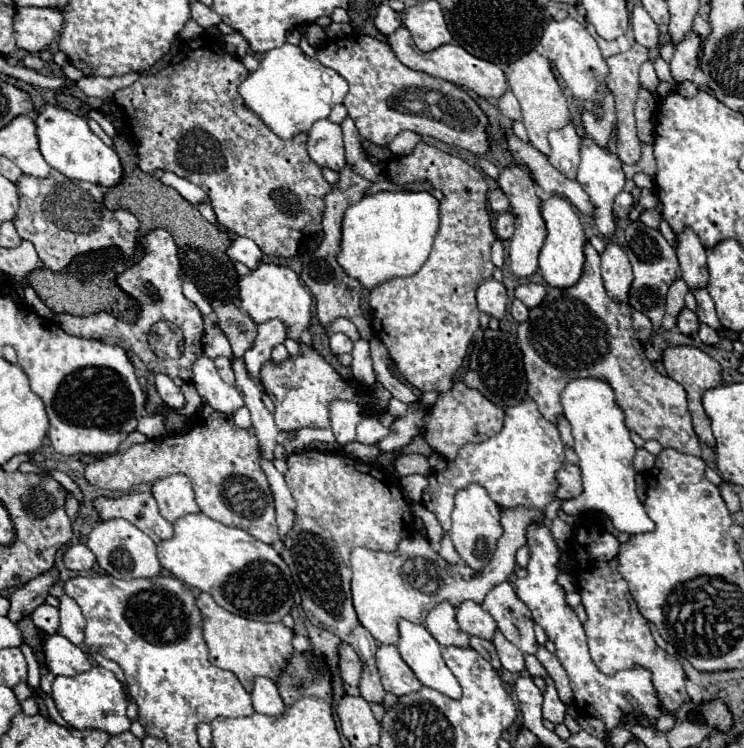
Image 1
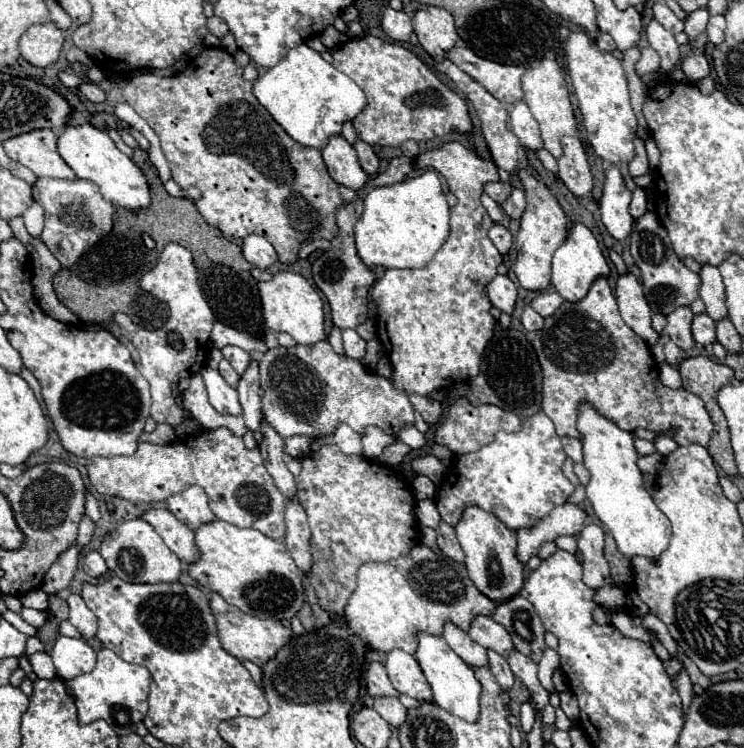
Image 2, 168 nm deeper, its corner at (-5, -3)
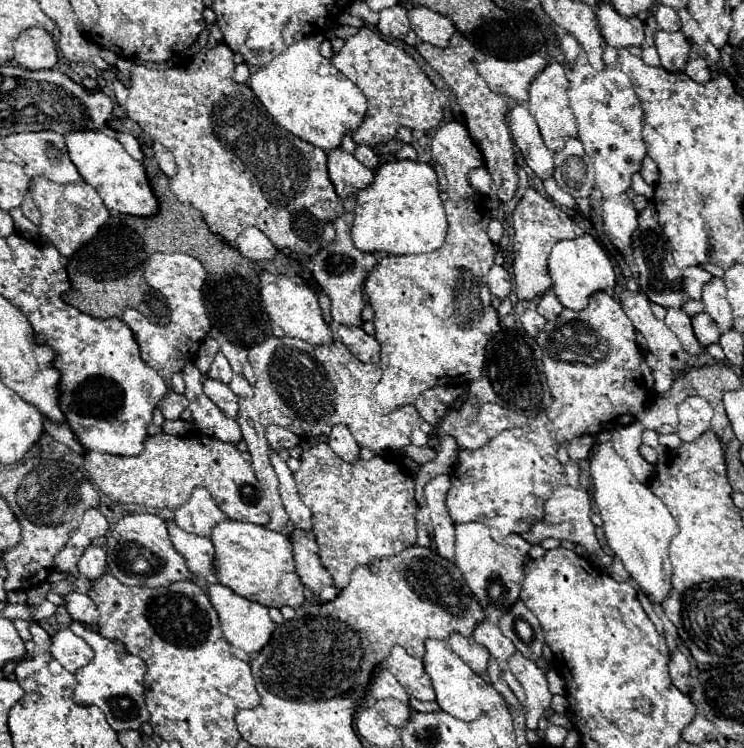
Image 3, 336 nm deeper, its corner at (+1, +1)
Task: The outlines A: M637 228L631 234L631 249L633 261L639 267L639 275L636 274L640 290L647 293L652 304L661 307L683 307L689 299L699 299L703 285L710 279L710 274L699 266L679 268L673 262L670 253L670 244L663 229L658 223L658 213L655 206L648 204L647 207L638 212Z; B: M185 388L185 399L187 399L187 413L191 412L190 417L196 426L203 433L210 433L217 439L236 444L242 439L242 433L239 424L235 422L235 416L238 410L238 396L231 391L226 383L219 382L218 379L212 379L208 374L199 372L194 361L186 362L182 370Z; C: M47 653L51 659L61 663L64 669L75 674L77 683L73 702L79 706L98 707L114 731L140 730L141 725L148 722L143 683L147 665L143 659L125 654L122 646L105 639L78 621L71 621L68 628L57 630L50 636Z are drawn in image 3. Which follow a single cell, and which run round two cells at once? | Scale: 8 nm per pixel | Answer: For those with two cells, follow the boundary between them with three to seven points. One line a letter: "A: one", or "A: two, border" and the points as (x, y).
A: one
B: two, border (202, 374), (202, 392), (225, 414), (234, 418)
C: two, border (67, 628), (74, 632), (93, 651), (90, 661), (74, 673)

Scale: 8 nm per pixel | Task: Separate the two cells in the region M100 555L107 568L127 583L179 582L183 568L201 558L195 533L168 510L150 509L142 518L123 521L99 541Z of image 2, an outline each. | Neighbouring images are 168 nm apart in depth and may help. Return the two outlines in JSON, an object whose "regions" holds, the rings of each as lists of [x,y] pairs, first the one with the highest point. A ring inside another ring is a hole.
{"regions":[[[[168,508],[150,509],[142,518],[155,528],[165,545],[179,557],[185,567],[201,558],[201,550],[198,550],[195,542],[195,533],[179,522]]],[[[143,518],[123,521],[114,531],[99,541],[100,555],[107,568],[119,579],[127,583],[173,583],[179,582],[184,564],[179,557],[165,545],[155,528]]]]}

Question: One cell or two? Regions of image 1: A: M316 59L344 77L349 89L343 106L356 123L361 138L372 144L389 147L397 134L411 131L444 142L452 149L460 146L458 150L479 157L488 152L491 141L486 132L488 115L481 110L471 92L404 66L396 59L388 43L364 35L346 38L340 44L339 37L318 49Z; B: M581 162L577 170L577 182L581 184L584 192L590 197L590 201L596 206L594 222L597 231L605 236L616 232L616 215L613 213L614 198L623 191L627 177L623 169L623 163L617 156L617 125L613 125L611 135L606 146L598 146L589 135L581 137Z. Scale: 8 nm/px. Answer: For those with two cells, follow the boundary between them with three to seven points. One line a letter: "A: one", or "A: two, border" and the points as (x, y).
A: one
B: one

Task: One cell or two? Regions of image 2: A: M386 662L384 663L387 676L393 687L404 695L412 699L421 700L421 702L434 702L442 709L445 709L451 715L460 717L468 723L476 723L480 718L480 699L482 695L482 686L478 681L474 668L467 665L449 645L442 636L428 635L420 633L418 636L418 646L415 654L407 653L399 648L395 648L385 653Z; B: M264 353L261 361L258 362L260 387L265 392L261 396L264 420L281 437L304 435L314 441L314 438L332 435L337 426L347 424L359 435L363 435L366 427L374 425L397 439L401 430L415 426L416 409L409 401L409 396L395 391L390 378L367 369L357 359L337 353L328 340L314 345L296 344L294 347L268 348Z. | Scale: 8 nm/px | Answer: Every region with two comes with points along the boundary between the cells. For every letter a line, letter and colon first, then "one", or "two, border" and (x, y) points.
A: two, border (414, 654), (413, 656), (430, 687), (434, 701)
B: one

